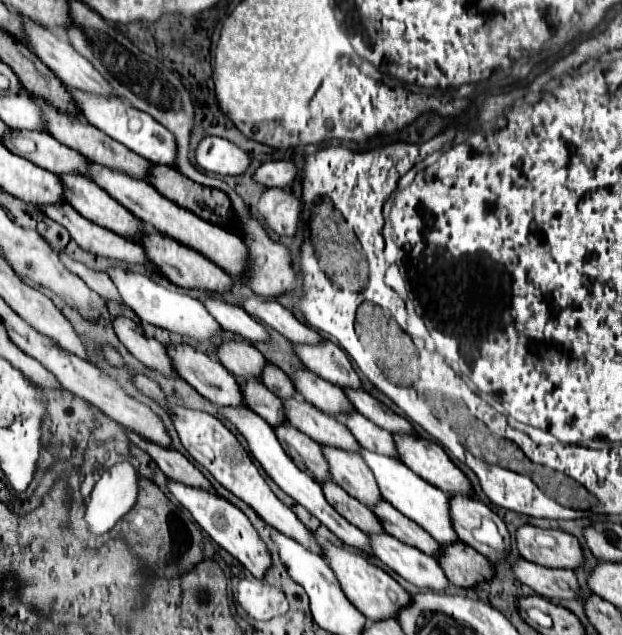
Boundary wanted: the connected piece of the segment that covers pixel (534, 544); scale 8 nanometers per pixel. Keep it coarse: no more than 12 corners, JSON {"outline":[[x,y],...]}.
{"outline":[[523,525],[517,547],[527,561],[577,569],[579,539],[565,531]]}

